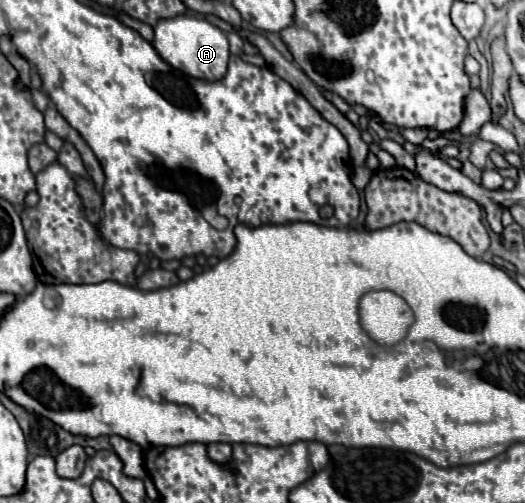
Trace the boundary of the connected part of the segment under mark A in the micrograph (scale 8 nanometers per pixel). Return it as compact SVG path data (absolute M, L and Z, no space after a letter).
M174 16L174 18L162 18L154 26L154 48L158 54L176 70L192 76L192 78L204 78L204 80L220 80L226 74L228 66L228 38L226 34L200 18L194 16Z

